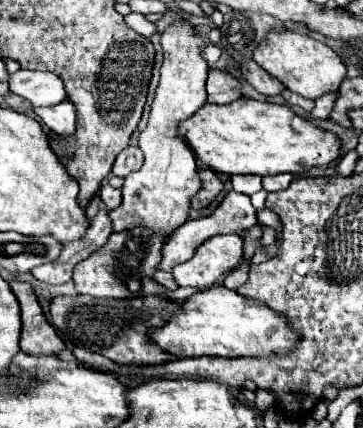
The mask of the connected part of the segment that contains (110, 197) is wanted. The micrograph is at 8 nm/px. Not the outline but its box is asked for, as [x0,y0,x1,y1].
[100,183,122,209]

